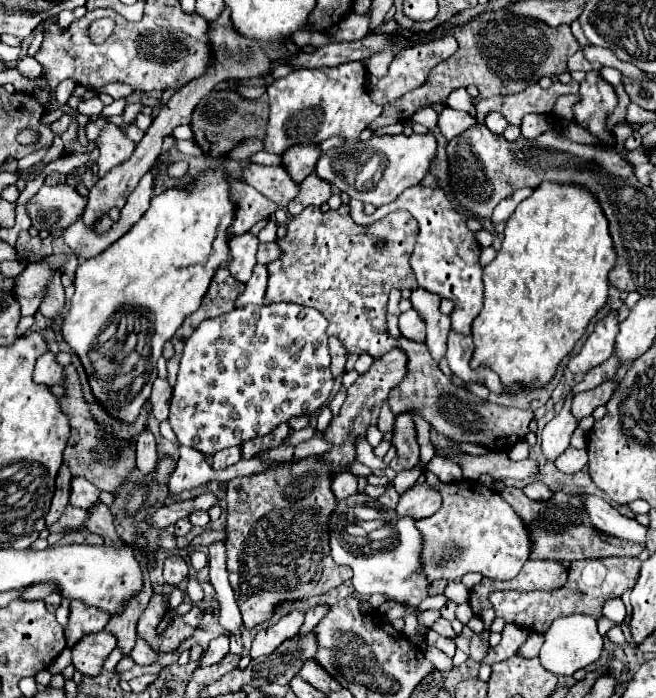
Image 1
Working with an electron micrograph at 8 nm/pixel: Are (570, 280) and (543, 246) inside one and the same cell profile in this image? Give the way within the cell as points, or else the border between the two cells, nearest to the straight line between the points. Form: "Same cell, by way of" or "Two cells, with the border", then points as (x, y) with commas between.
Same cell, by way of (556, 278)

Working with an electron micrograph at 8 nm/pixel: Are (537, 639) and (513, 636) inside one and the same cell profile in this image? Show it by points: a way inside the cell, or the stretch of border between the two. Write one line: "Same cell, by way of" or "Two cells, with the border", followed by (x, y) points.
Two cells, with the border (518, 653), (519, 648), (528, 640), (530, 633)

